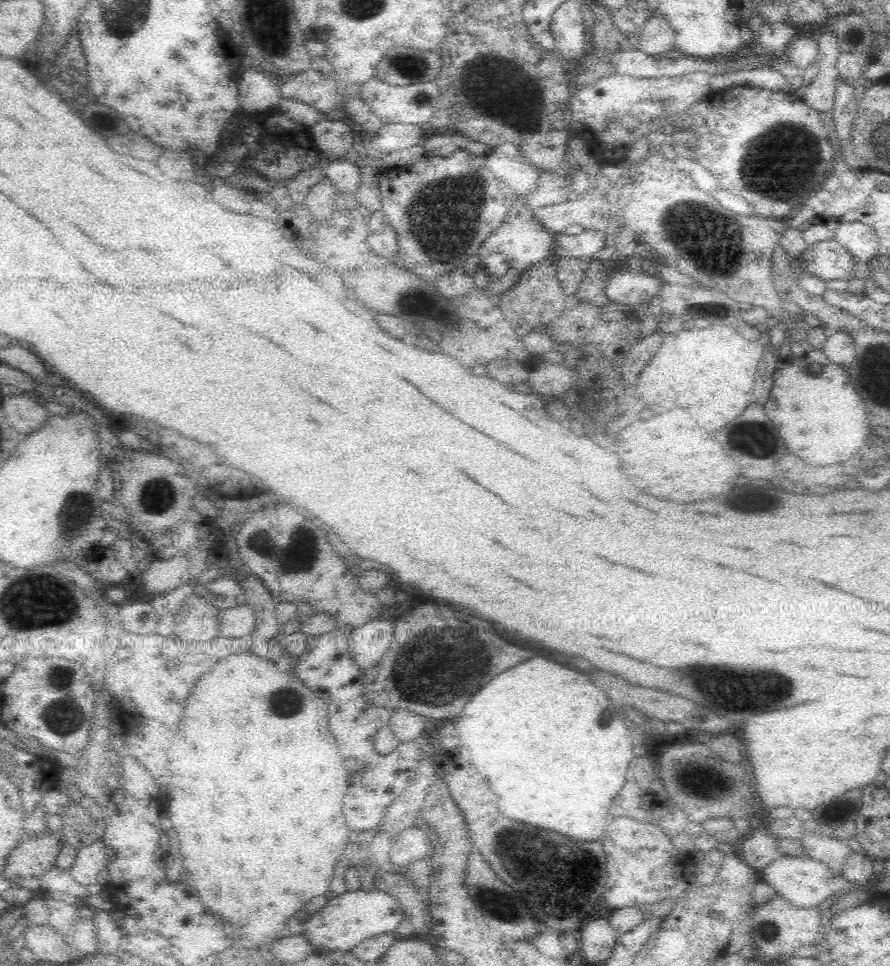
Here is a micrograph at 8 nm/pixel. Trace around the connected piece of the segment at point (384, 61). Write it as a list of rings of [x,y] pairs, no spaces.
[[[394,46],[376,64],[373,78],[394,86],[406,86],[435,80],[442,67],[438,52]]]

